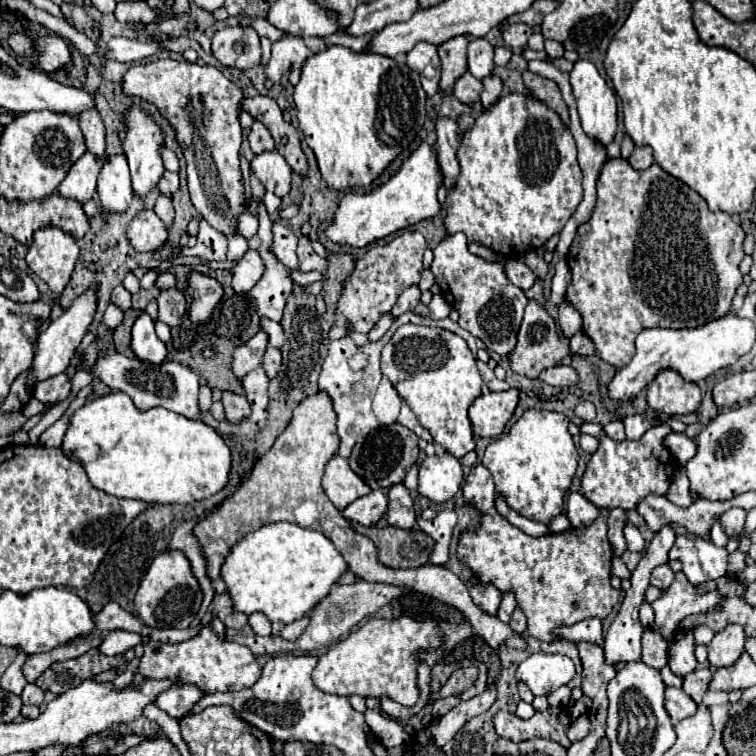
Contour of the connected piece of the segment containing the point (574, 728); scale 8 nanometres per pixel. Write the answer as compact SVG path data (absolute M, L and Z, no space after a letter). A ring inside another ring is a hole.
M582 714L582 716L580 716L578 720L574 720L572 726L568 728L568 738L570 738L572 742L576 742L576 740L582 740L588 732L590 732L590 720L588 720L586 714Z

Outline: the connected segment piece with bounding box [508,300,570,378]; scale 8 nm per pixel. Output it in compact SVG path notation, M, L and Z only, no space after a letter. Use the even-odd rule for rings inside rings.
M530 300L526 310L524 310L524 320L520 324L518 330L518 342L516 348L508 354L508 364L510 368L520 374L520 376L528 376L528 378L538 378L538 374L544 368L556 366L562 358L568 356L568 338L560 338L554 326L554 320L550 318L550 314L546 312L544 306L540 306L538 302Z

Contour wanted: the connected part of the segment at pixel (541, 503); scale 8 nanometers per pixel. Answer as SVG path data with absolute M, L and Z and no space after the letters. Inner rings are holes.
M532 408L522 414L504 438L488 444L482 456L482 464L494 476L496 498L504 498L512 510L534 522L550 524L554 516L562 514L564 496L576 474L578 450L568 424L570 420L564 414Z

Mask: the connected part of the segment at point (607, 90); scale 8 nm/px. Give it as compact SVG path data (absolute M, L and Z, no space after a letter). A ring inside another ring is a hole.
M578 60L570 72L570 84L572 84L572 94L578 104L578 116L582 122L584 132L598 140L600 144L608 146L614 140L616 134L616 96L612 88L606 84L606 80L598 74L596 66L588 60Z

